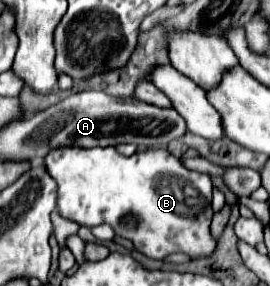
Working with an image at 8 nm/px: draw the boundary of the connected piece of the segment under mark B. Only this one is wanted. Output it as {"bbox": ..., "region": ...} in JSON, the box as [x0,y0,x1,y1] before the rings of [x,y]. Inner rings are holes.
{"bbox":[45,147,217,259],"region":[[[115,147],[57,149],[49,153],[49,157],[45,157],[45,167],[49,169],[49,173],[53,173],[59,185],[57,209],[61,217],[85,227],[97,227],[107,223],[113,227],[115,235],[129,239],[135,249],[149,259],[163,259],[171,253],[185,253],[197,259],[207,257],[217,247],[209,233],[209,225],[213,219],[211,177],[185,169],[181,161],[165,149],[145,149],[137,151],[131,157],[121,155]]]}

